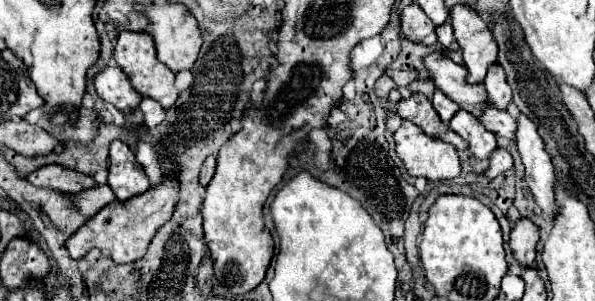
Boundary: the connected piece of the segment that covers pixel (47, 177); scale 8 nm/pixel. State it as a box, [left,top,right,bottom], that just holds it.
[27,164,95,194]

